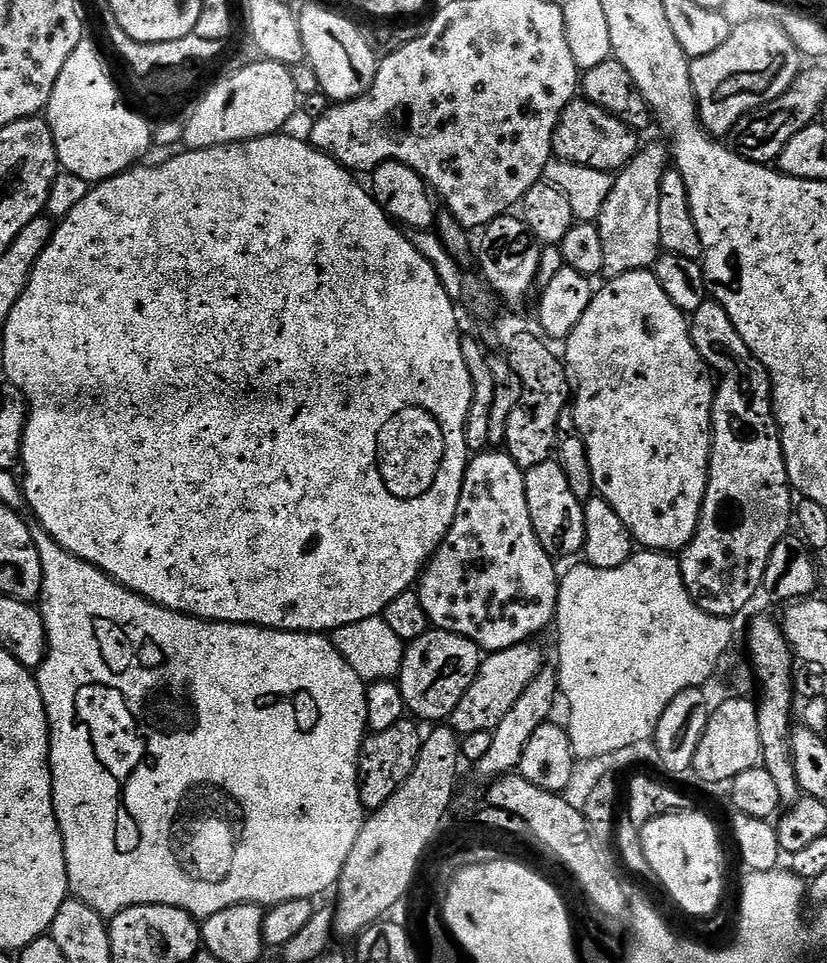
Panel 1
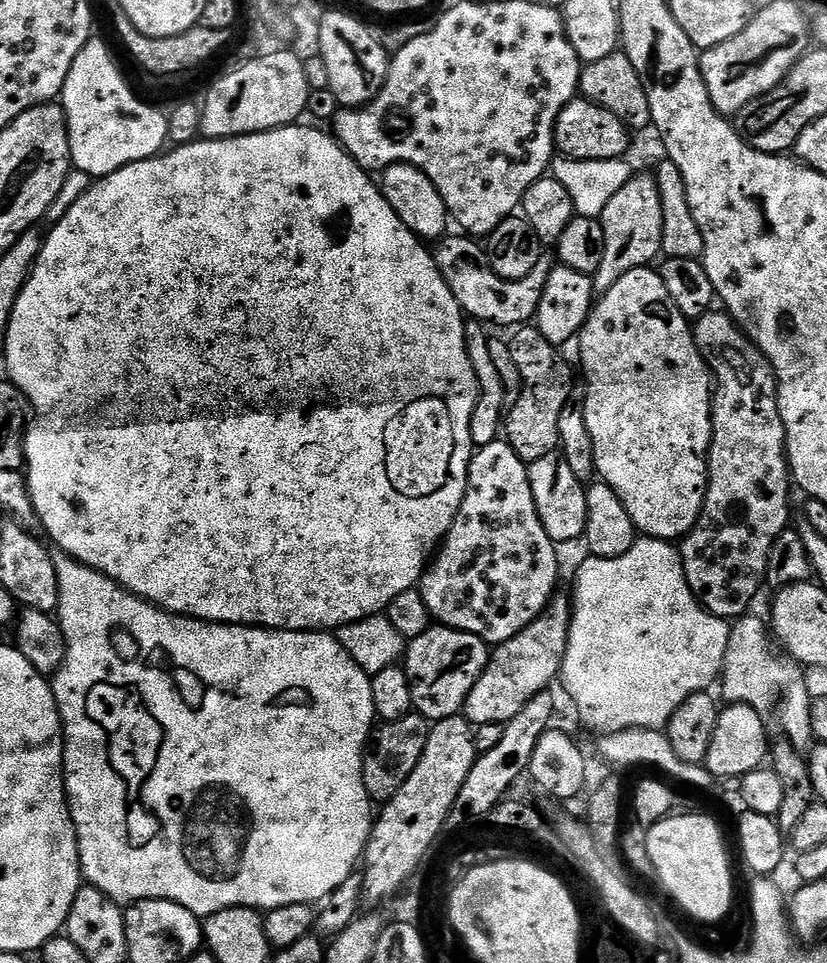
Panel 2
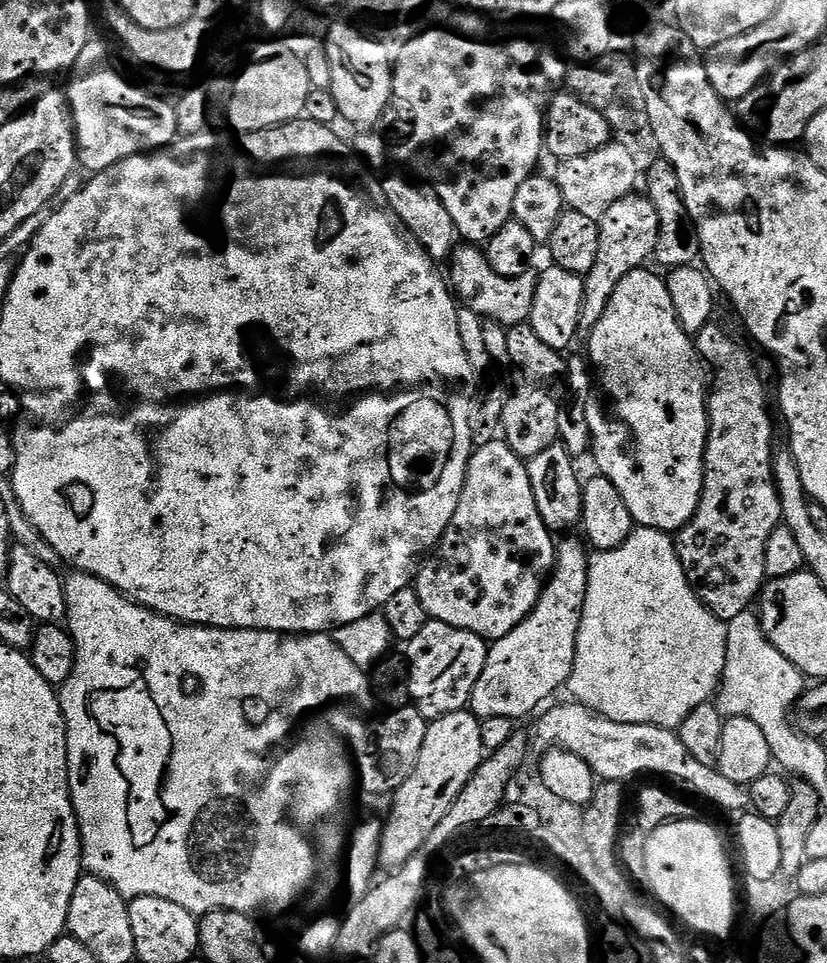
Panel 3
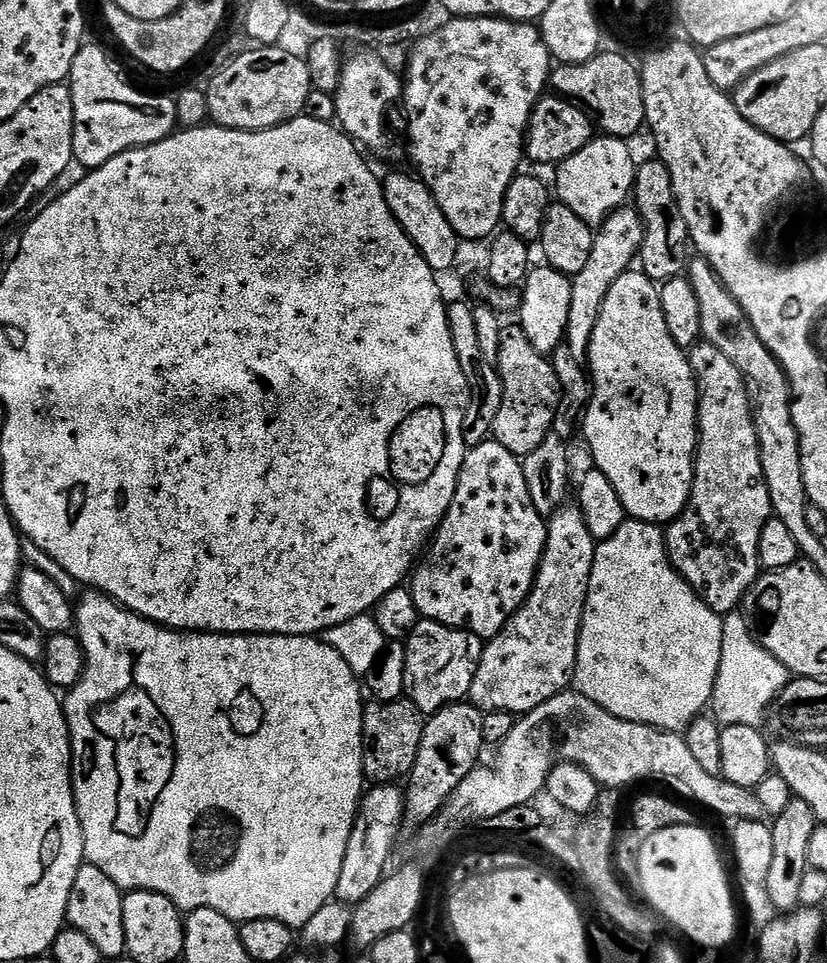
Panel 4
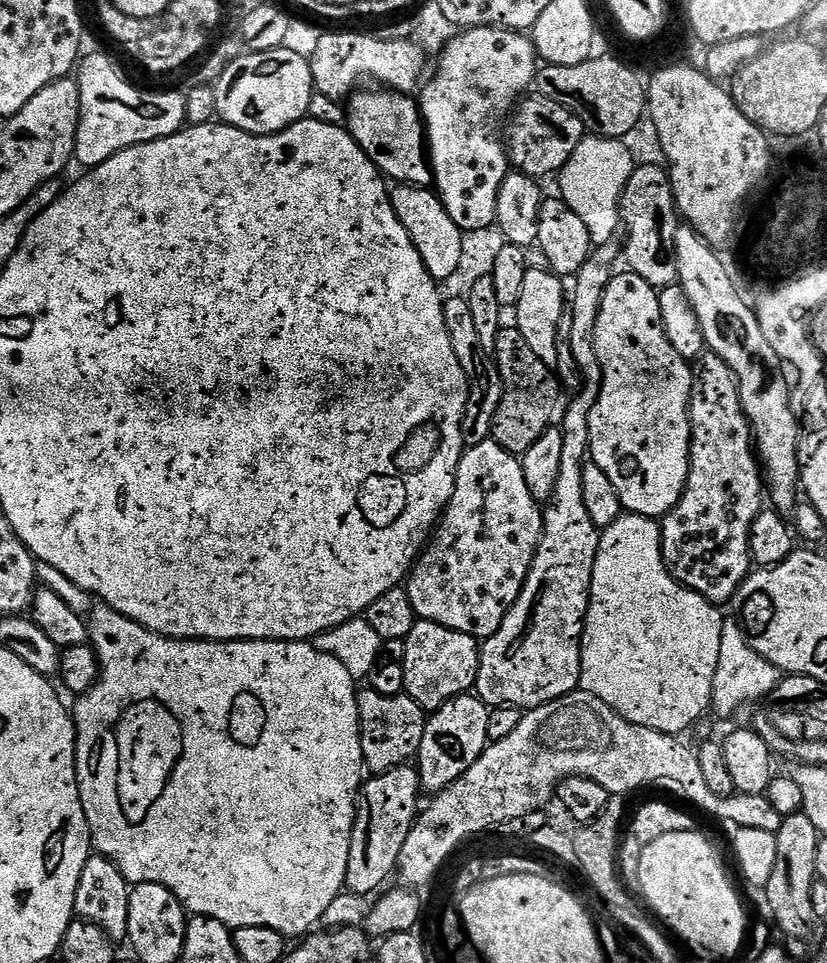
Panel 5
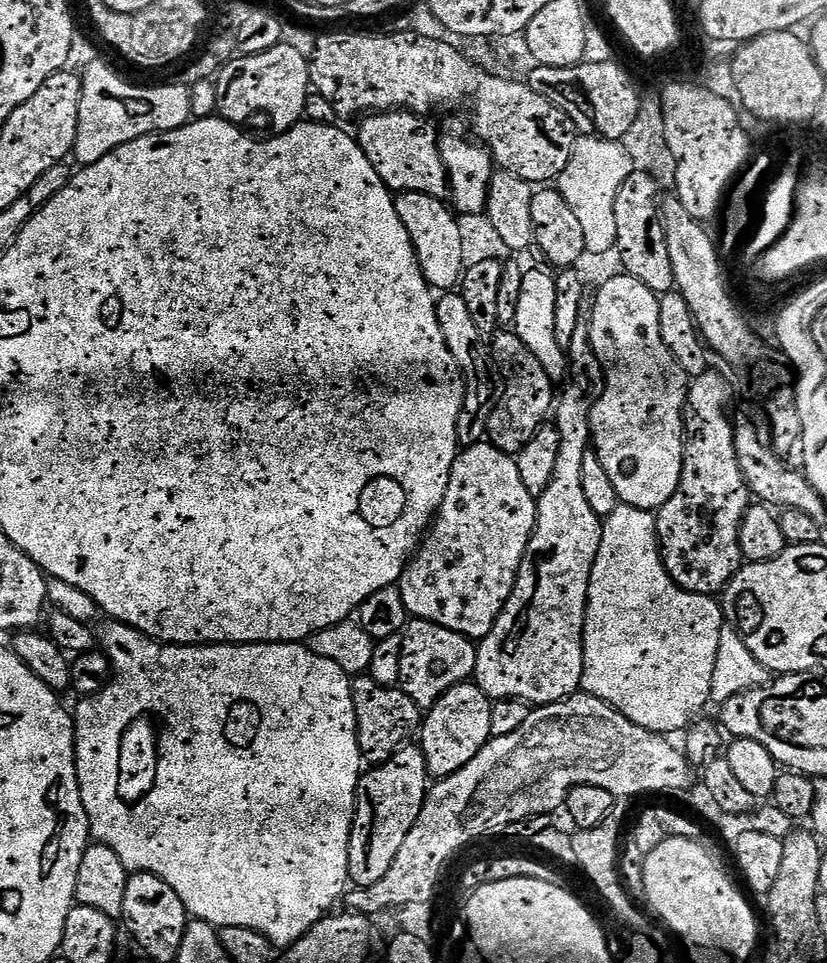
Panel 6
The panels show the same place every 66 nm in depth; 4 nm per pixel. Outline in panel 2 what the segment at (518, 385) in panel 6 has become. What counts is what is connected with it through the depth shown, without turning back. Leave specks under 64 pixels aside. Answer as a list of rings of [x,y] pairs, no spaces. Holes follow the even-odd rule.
[[[520,326],[510,336],[510,347],[514,366],[518,366],[521,389],[518,401],[509,407],[504,420],[506,442],[522,460],[529,464],[557,451],[560,444],[558,418],[570,394],[564,389],[568,376],[560,365],[557,345],[546,342],[539,328]]]

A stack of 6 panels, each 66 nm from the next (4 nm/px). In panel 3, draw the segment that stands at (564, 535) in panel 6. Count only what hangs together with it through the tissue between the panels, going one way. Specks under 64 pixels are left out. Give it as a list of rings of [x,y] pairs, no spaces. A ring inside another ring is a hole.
[[[633,194],[614,202],[610,210],[601,216],[599,221],[600,237],[598,238],[598,258],[594,266],[584,276],[584,293],[582,294],[582,314],[580,315],[580,332],[587,334],[598,326],[598,318],[610,302],[610,294],[635,268],[642,268],[653,259],[660,227],[658,210],[649,202],[647,195]],[[561,539],[556,546],[556,563],[545,583],[542,594],[530,610],[530,614],[510,634],[495,641],[489,647],[486,666],[482,670],[482,678],[472,691],[470,711],[481,720],[486,718],[510,718],[513,722],[519,721],[519,716],[528,716],[539,704],[547,705],[552,695],[559,688],[567,685],[572,667],[574,666],[574,654],[576,653],[576,635],[582,618],[582,610],[586,602],[586,586],[588,585],[588,558],[589,549],[579,539]]]

